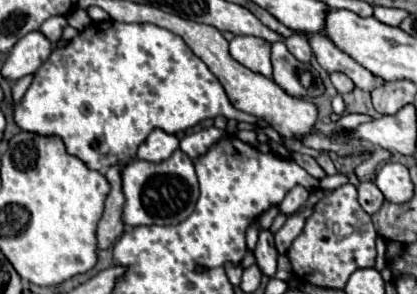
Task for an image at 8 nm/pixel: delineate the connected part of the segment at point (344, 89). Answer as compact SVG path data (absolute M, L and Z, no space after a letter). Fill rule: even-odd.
M331 73L331 83L335 85L335 89L337 89L339 95L351 93L355 89L355 83L347 75L341 75L341 73Z

